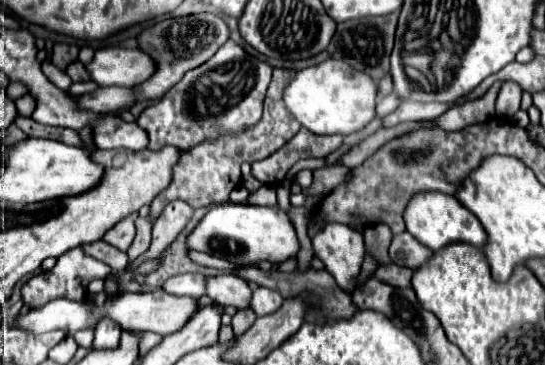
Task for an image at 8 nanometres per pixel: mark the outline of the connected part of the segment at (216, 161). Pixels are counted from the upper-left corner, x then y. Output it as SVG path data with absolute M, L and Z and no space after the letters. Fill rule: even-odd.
M283 68L273 70L273 80L267 90L263 116L261 116L259 124L245 128L243 134L239 132L229 138L219 136L215 140L203 140L201 144L191 148L191 152L185 152L181 156L181 162L175 166L175 178L173 178L171 186L165 188L165 192L161 192L151 202L151 212L149 212L151 222L155 222L161 216L163 208L173 200L183 200L183 202L191 204L193 208L225 204L229 200L231 190L237 188L237 184L239 184L239 166L243 162L255 162L255 160L263 160L263 158L271 156L275 150L279 150L283 144L287 144L299 132L301 124L289 114L289 110L283 102L283 92L293 76L295 76L295 70L289 70L289 76L287 76L287 70L283 70Z

